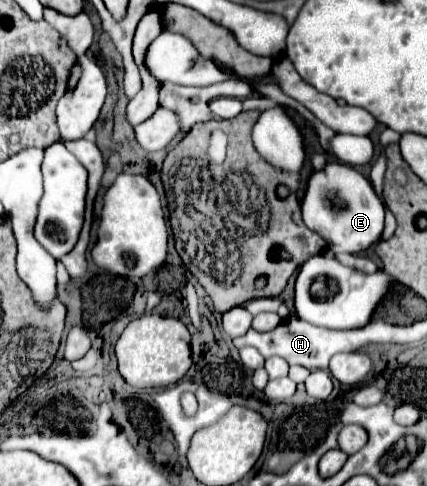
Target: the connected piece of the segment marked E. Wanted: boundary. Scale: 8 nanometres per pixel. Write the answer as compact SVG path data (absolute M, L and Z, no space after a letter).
M329 161L325 171L315 171L309 179L303 197L303 221L305 225L319 233L333 253L357 255L367 251L373 243L381 239L383 233L383 205L375 195L369 179L365 179L351 165L339 161Z

